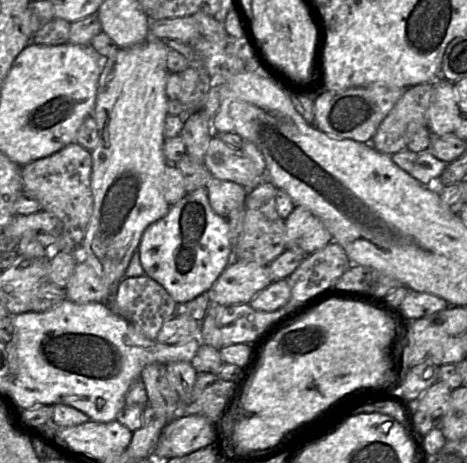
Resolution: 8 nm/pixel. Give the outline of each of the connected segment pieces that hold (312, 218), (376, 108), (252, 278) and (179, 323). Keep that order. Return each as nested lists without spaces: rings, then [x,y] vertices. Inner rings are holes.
[[[295,205],[285,219],[286,249],[311,255],[332,242],[332,235],[310,210]]]
[[[370,85],[352,87],[342,91],[327,91],[314,98],[313,125],[336,139],[350,139],[370,143],[383,119],[410,87]]]
[[[232,260],[207,293],[211,302],[222,306],[249,304],[272,282],[269,265]]]
[[[173,315],[160,329],[156,341],[161,344],[178,344],[200,339],[201,322],[188,316]]]

